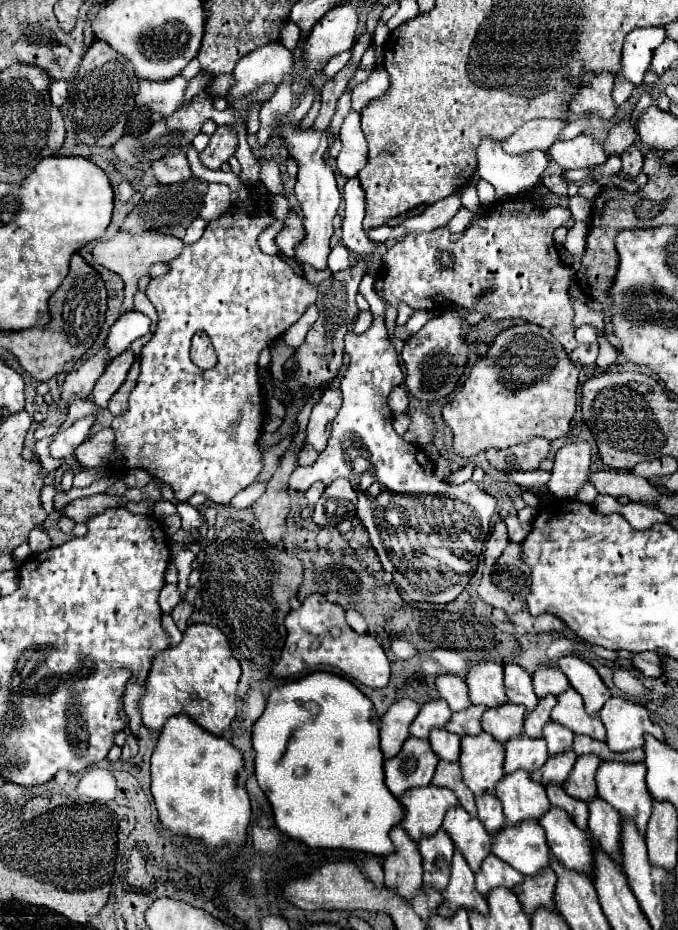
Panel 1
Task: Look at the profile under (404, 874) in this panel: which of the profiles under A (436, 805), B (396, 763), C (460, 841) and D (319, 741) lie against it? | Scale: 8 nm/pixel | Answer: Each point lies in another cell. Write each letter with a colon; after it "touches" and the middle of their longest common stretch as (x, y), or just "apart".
A: touches (408, 834)
B: apart
C: apart
D: touches (391, 841)

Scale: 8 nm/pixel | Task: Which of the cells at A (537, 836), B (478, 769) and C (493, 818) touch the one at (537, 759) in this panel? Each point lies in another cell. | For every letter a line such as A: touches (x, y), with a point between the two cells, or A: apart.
A: apart
B: touches (503, 758)
C: apart

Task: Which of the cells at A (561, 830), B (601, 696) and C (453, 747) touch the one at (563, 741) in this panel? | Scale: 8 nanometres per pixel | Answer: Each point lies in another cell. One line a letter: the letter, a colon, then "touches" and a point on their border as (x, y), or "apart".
A: apart
B: apart
C: apart

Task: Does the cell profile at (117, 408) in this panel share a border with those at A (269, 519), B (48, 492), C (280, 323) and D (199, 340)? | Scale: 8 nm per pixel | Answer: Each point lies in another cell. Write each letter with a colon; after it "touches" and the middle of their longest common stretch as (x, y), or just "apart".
A: apart
B: apart
C: touches (132, 389)
D: apart

